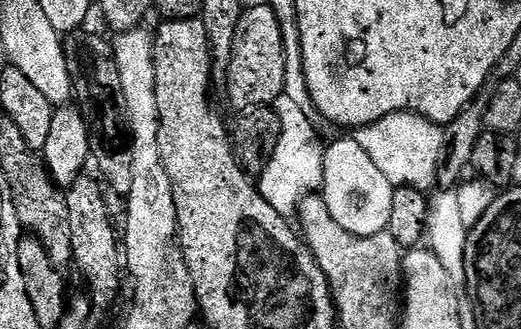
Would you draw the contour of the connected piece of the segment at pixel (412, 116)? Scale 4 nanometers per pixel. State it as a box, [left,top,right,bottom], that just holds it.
[354,111,444,193]

